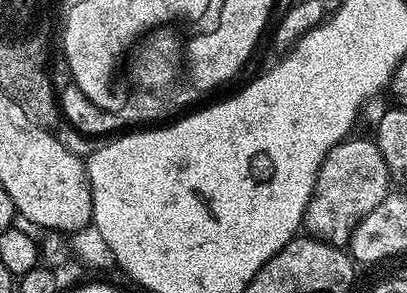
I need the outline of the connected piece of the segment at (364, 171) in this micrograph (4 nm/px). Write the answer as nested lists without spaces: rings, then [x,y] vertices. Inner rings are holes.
[[[349,138],[335,144],[320,167],[308,209],[304,211],[303,227],[316,239],[344,248],[352,239],[356,224],[362,222],[362,218],[370,214],[378,202],[390,195],[388,184],[390,177],[386,158],[382,158],[382,150],[378,150],[375,139]]]

